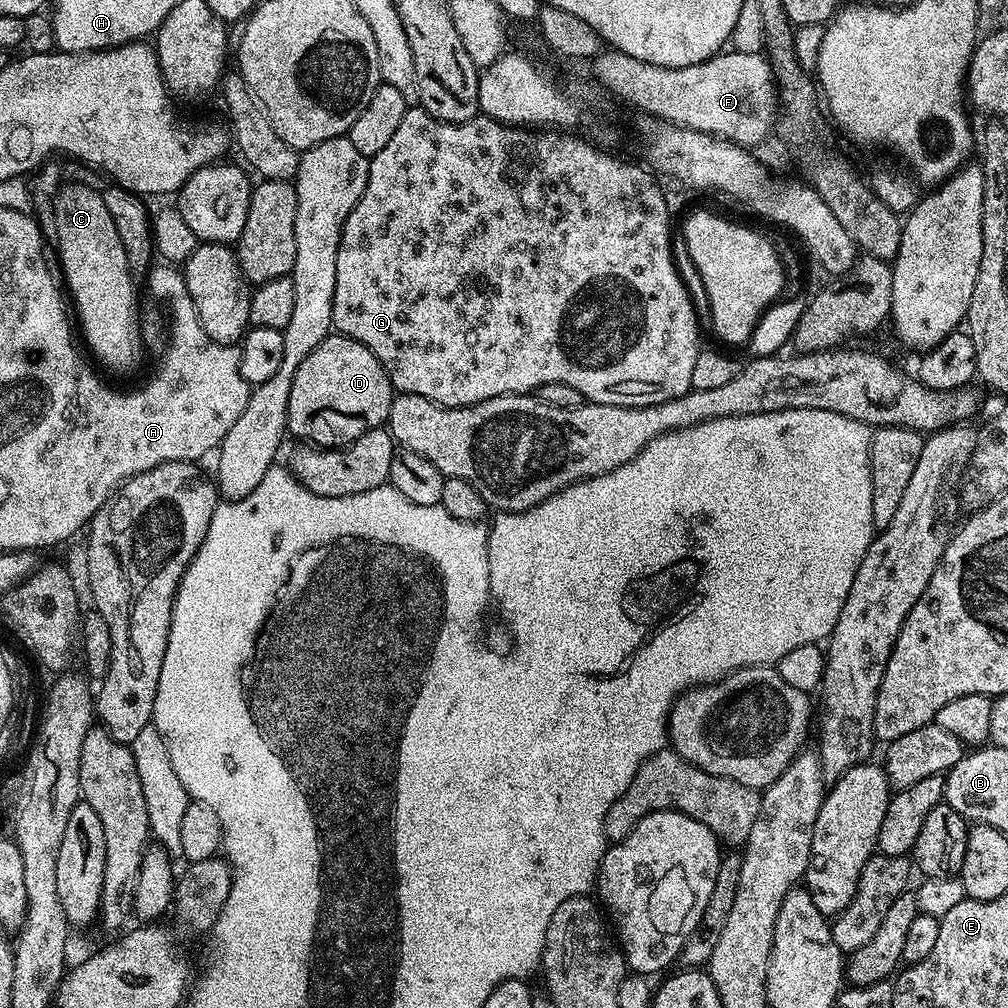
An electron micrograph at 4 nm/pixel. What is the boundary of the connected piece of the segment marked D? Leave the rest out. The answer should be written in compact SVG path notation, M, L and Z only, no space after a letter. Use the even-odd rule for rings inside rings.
M337 332L330 333L313 352L298 366L297 373L290 377L290 398L287 431L309 445L321 449L343 449L355 443L356 432L381 427L387 423L394 389L385 374L381 361L362 346L356 339L350 339ZM320 357L320 400L306 400L306 371ZM328 408L336 408L336 426L340 430L353 432L332 432L332 416Z

